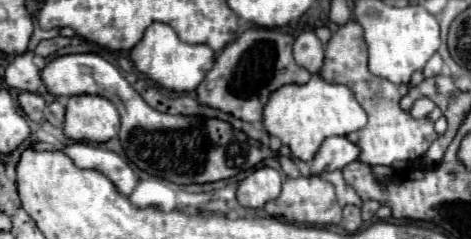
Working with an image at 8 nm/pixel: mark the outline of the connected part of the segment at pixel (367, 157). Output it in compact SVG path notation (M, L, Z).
M349 21L339 27L339 31L325 45L325 63L321 67L321 75L331 79L333 83L347 85L361 107L367 113L367 125L353 135L347 135L349 141L357 143L361 155L359 161L367 165L391 165L395 161L413 161L421 157L429 145L437 139L433 123L429 119L413 119L407 111L399 107L401 97L409 91L407 85L395 85L383 77L375 77L367 69L367 47L363 29L359 23Z

